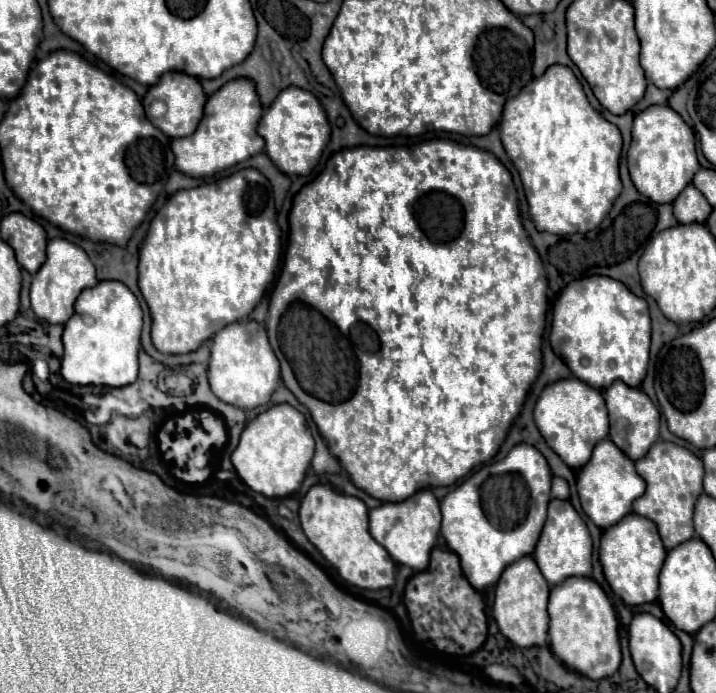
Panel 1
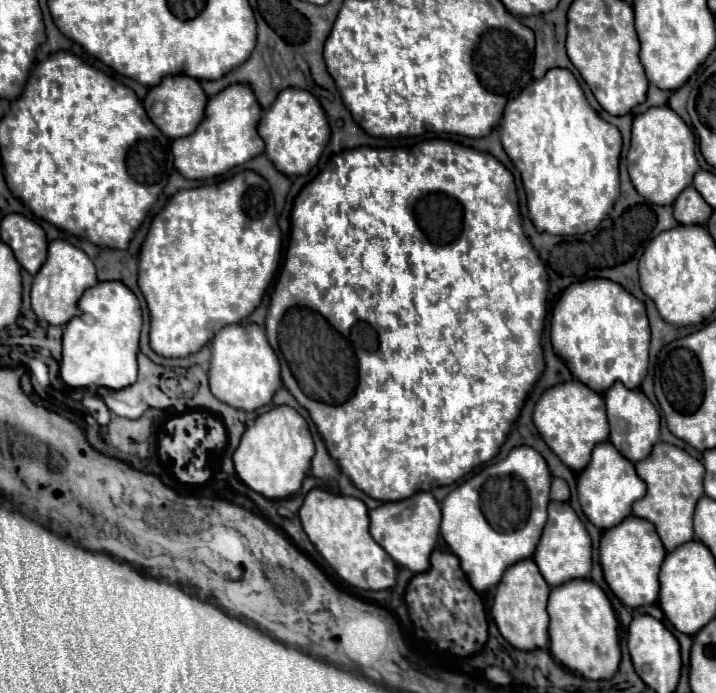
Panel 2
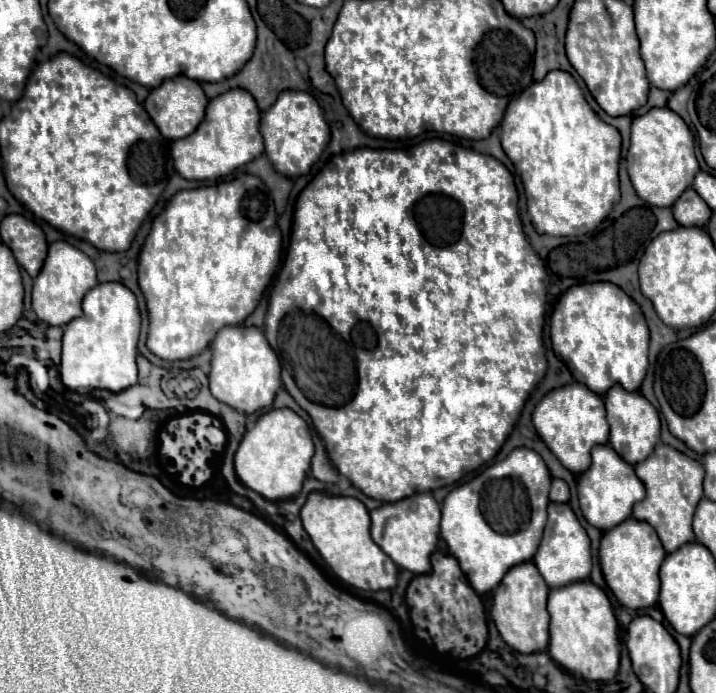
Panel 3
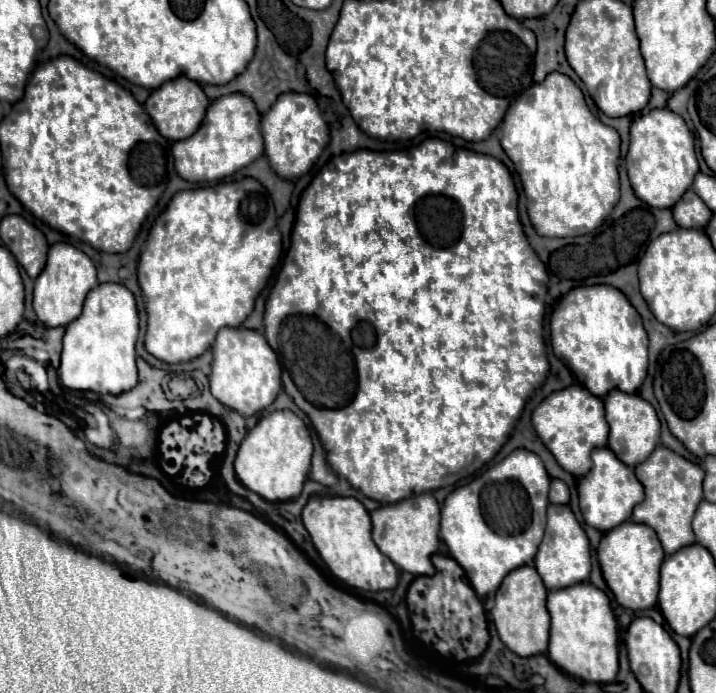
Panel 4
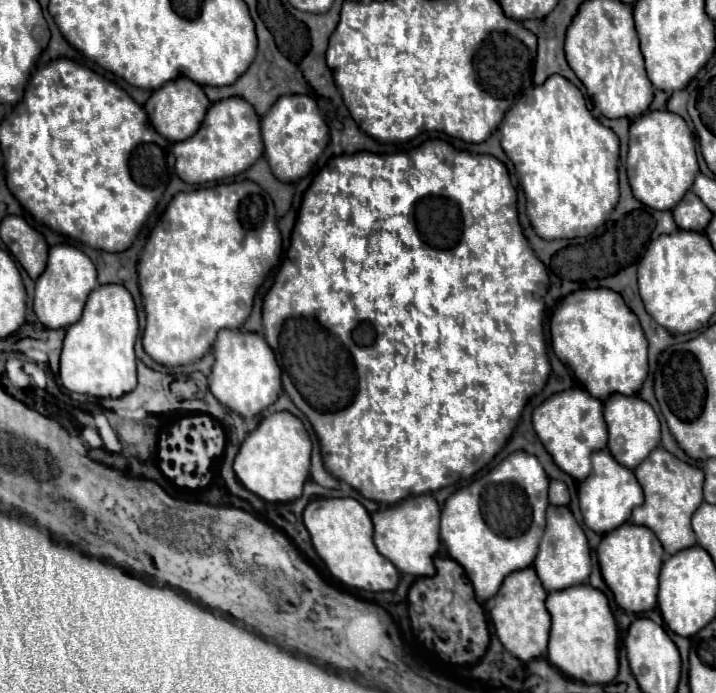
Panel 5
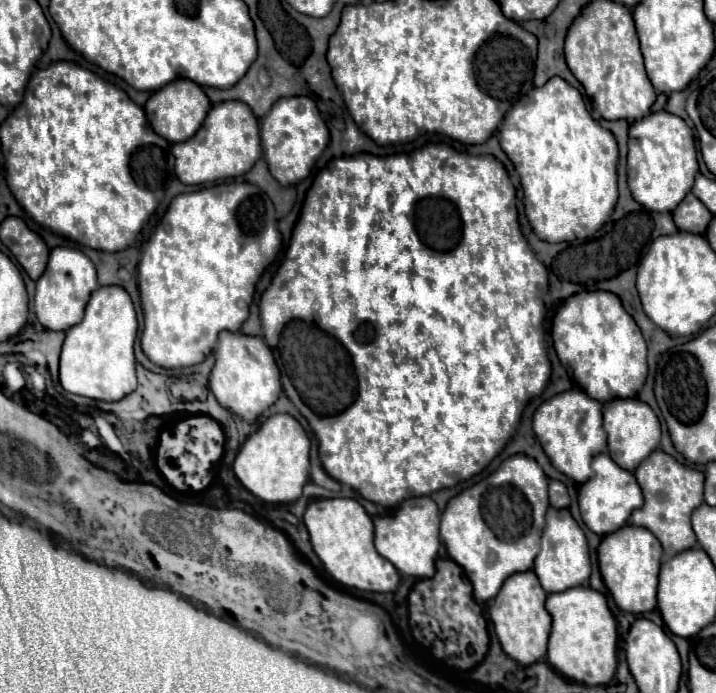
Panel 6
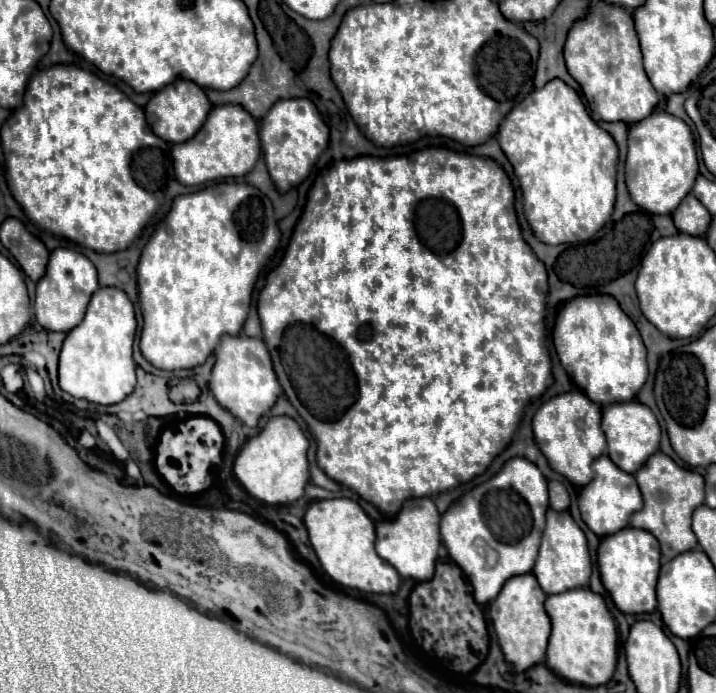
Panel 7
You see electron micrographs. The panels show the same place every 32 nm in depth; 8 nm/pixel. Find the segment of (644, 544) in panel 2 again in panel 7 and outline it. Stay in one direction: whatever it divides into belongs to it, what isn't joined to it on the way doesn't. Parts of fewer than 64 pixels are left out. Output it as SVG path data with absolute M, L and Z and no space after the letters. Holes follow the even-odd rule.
M628 526L618 530L616 534L602 538L598 546L598 568L600 568L602 582L610 592L618 610L626 614L654 612L660 558L662 558L660 544L648 530Z

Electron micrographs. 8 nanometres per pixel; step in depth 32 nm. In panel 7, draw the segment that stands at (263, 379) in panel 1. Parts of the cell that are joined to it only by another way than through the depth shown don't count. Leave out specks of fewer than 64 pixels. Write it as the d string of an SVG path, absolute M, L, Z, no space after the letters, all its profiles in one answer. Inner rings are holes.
M224 334L220 338L218 348L214 350L216 362L212 368L212 378L210 378L210 390L214 398L220 402L222 408L230 410L238 420L242 420L248 426L256 426L260 416L268 412L278 396L282 394L272 356L264 344L262 338L250 338L250 336L230 336Z

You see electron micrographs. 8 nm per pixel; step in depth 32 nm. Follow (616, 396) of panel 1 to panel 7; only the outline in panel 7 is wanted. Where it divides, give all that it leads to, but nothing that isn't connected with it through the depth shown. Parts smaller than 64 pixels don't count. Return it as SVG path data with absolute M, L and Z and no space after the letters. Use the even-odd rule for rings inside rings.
M638 400L606 404L602 408L602 428L604 428L606 440L608 440L608 456L610 456L610 460L620 470L624 470L628 474L634 474L636 468L640 468L640 464L644 464L644 460L648 460L648 456L658 450L660 424L658 424L654 412L646 404L642 404Z

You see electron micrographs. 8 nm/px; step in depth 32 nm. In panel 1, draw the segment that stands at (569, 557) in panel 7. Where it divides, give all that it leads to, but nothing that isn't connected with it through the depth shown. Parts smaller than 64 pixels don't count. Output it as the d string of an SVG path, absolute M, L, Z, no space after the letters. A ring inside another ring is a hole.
M558 498L550 500L548 520L544 524L544 530L540 534L540 540L532 556L550 586L560 584L568 576L590 576L592 574L592 566L590 566L592 538L590 538L590 532L584 520L580 518L580 514L574 510L574 506L568 500L558 500Z

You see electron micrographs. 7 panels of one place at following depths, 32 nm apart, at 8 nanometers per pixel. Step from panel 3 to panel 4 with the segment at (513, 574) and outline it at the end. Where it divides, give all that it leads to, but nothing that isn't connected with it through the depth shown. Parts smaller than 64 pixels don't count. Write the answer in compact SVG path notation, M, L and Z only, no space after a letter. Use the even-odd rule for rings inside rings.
M524 564L520 568L514 568L500 584L494 596L494 608L490 610L490 616L496 624L500 640L516 654L520 656L532 656L546 652L548 648L548 628L550 628L550 614L546 610L546 586L536 572L534 566Z

